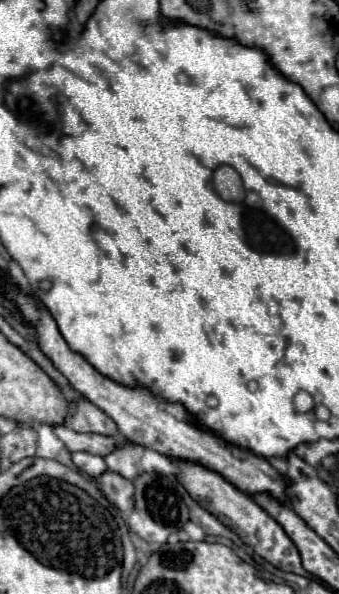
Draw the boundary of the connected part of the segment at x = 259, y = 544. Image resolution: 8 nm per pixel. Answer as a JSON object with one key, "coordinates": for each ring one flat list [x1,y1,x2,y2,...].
{"coordinates":[[177,461,177,463,181,467,179,483,189,491,189,495,203,509,207,509,211,515,215,515,225,527,235,531,241,537,241,541,251,545,255,549,255,553,261,555,263,559,267,559,271,565,279,567,281,571,291,571,291,573,309,577,309,573,301,565,301,557,299,557,295,543,289,539,289,535,283,531,283,527,271,515,267,515,265,509,261,509,245,493,233,489,233,485,229,485,229,481,225,481,219,473,209,473,209,469,201,469,201,465,185,465,185,461]]}

